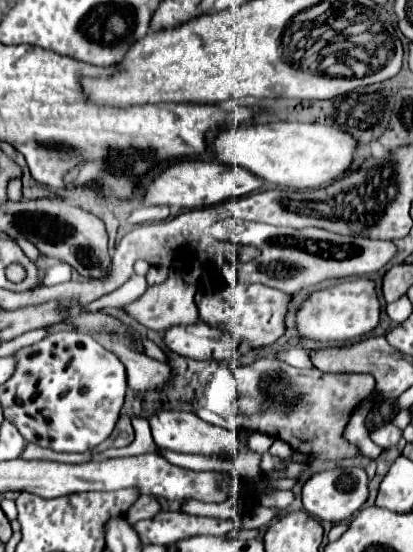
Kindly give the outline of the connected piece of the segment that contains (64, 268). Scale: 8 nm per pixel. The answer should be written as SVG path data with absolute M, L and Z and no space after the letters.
M57 263L49 267L41 279L43 285L53 285L53 283L63 283L71 279L71 267L67 263Z

